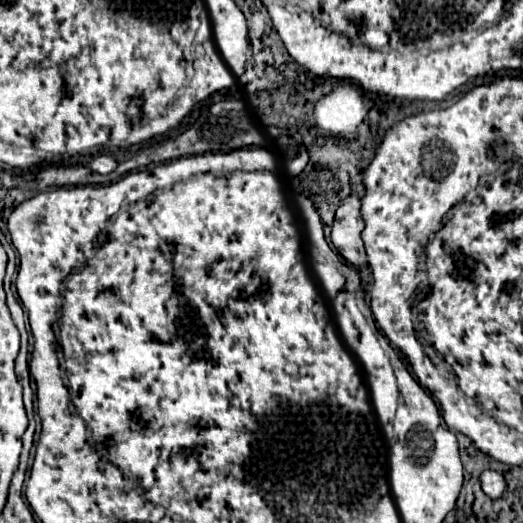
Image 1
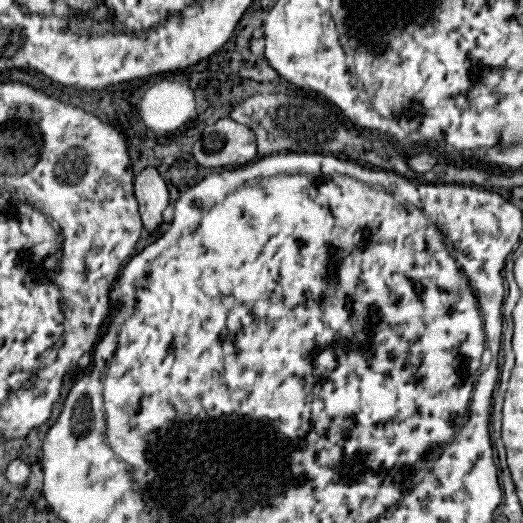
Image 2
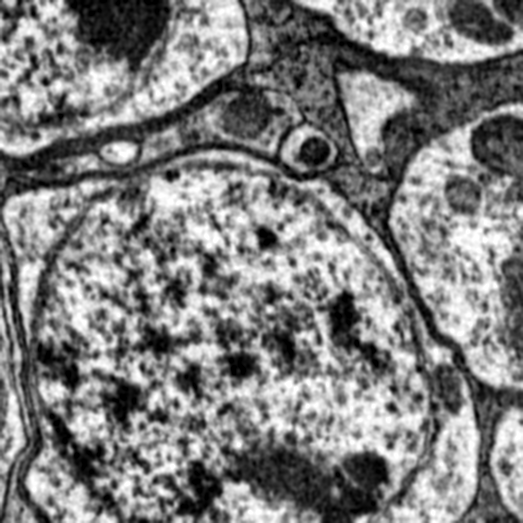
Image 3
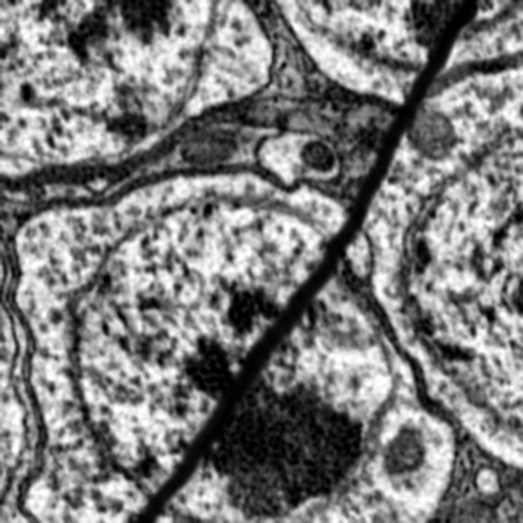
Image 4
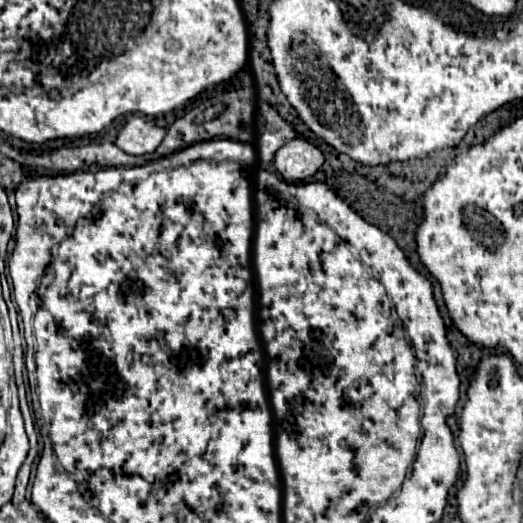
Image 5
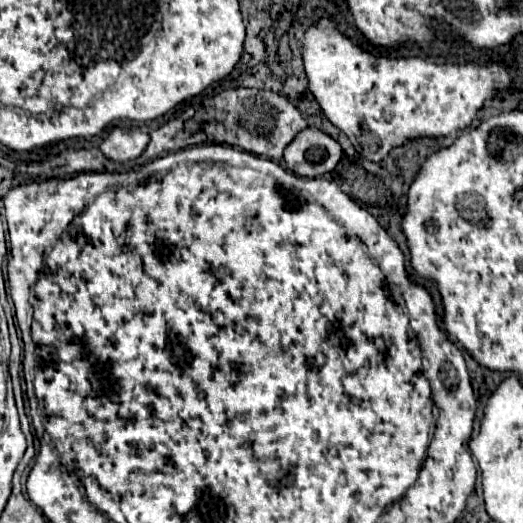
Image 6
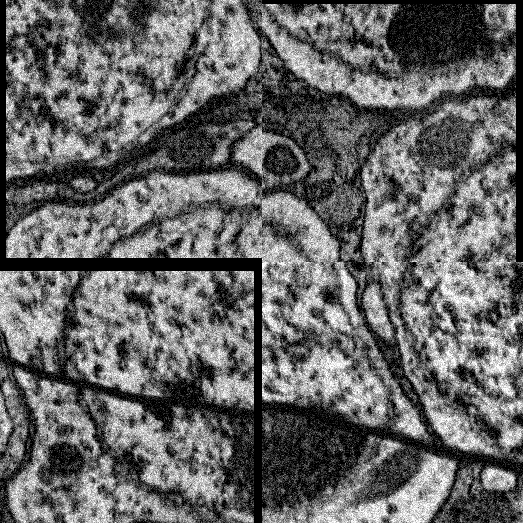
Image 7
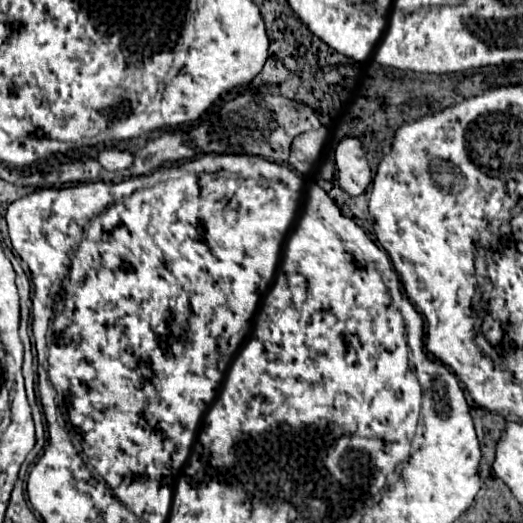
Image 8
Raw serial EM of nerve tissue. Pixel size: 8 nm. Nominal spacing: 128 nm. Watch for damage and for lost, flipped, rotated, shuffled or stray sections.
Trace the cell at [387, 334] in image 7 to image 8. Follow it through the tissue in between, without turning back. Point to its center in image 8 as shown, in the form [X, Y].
[355, 172]

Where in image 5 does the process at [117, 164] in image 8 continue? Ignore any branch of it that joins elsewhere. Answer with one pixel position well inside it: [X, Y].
[139, 138]

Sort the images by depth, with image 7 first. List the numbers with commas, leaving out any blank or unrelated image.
7, 4, 1, 2, 8, 3, 6, 5

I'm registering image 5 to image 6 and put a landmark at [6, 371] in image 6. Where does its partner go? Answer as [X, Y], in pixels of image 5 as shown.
[10, 370]

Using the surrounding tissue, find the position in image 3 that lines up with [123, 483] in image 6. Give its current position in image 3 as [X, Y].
[123, 483]

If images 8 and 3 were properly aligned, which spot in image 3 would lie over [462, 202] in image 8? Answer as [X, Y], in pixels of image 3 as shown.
[468, 205]

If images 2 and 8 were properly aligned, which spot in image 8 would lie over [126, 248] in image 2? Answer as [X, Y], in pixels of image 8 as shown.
[385, 243]

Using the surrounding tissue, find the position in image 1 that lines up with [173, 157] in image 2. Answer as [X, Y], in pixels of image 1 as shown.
[330, 163]

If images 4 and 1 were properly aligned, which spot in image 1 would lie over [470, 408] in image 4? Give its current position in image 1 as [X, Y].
[465, 419]

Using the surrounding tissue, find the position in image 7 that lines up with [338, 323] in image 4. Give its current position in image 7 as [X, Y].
[352, 351]

